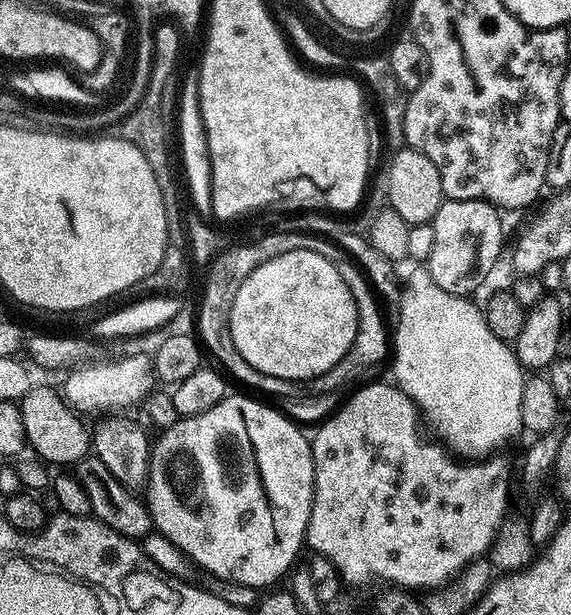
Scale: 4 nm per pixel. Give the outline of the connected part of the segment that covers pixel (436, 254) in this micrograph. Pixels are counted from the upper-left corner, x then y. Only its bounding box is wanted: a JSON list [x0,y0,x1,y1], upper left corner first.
[426,198,506,297]

